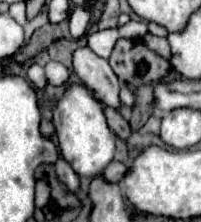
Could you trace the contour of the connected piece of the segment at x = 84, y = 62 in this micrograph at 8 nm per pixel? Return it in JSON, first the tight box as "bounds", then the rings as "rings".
{"bounds":[74,47,120,109],"rings":[[[78,47],[74,51],[74,73],[104,105],[120,109],[120,99],[118,99],[120,83],[108,59],[96,55],[88,47]]]}

